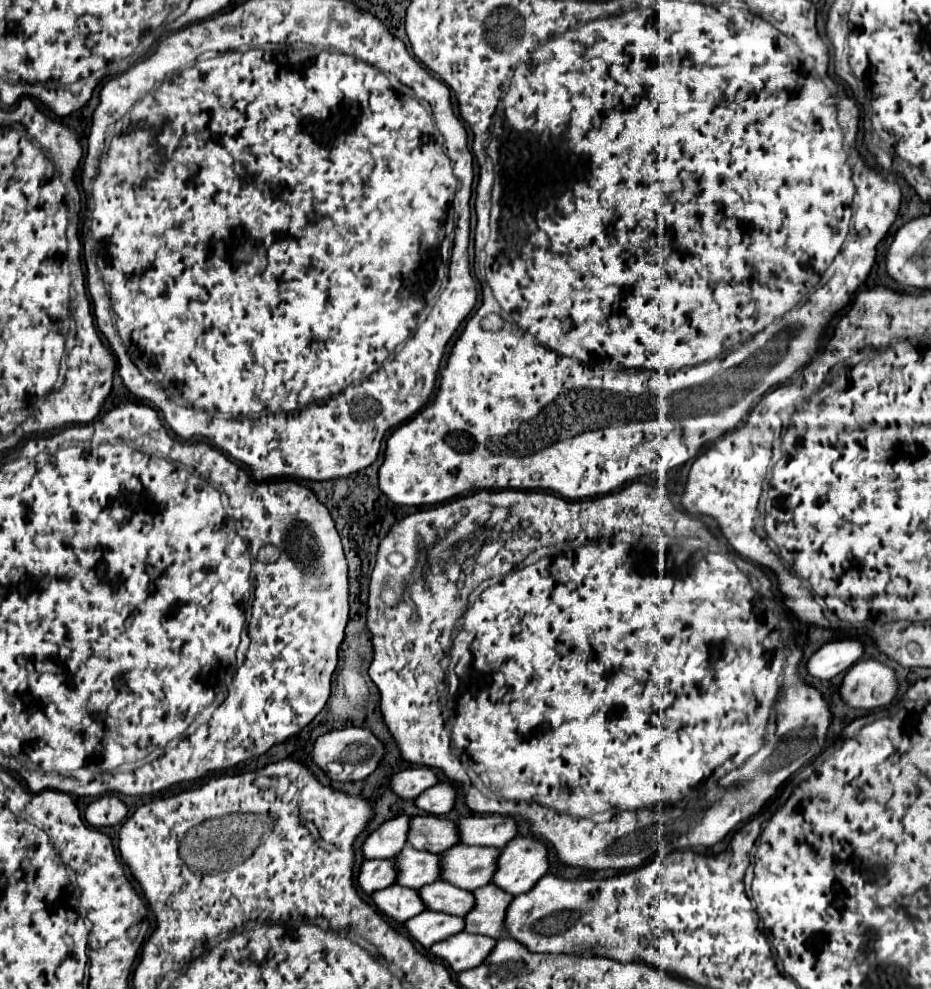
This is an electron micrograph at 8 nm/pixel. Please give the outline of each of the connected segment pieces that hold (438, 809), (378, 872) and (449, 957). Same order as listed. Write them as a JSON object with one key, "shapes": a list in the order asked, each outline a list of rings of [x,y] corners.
{"shapes":[[[[435,784],[415,798],[415,806],[429,814],[447,814],[453,808],[455,790],[451,784]]],[[[363,860],[357,882],[359,888],[367,894],[387,888],[395,880],[395,864],[393,860]]],[[[459,932],[447,940],[433,944],[429,948],[429,954],[443,960],[445,964],[449,964],[451,970],[463,972],[473,966],[479,966],[495,944],[497,944],[495,938]]]]}

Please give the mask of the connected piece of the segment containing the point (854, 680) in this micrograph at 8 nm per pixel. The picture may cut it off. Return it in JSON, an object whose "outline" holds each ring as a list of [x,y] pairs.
{"outline":[[[861,660],[845,674],[841,698],[853,708],[871,710],[891,704],[897,688],[895,670],[877,660]]]}

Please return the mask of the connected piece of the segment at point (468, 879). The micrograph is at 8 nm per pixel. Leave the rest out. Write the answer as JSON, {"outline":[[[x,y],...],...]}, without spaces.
{"outline":[[[451,846],[439,854],[441,880],[463,890],[475,890],[489,884],[495,872],[495,858],[499,850],[477,846]]]}

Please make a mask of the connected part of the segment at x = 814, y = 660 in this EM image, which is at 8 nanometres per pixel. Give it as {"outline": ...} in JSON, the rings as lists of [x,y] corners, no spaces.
{"outline":[[[843,638],[823,644],[807,664],[807,672],[819,680],[831,680],[833,676],[849,670],[865,652],[865,644],[859,638]]]}

